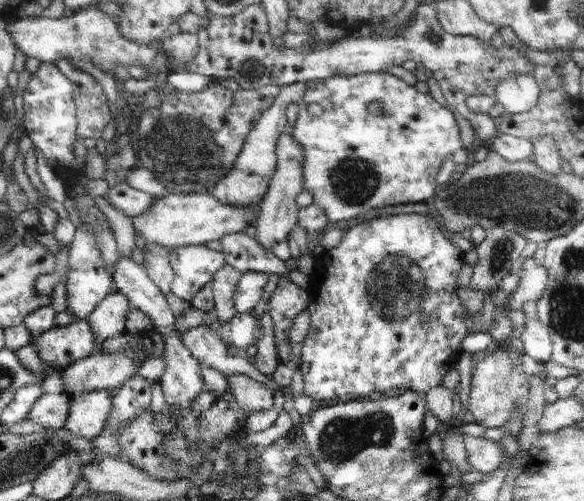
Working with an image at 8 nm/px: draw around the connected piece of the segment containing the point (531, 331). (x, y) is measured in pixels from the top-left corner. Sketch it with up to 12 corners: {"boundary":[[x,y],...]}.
{"boundary":[[527,318],[521,340],[523,352],[541,363],[551,360],[548,327]]}

